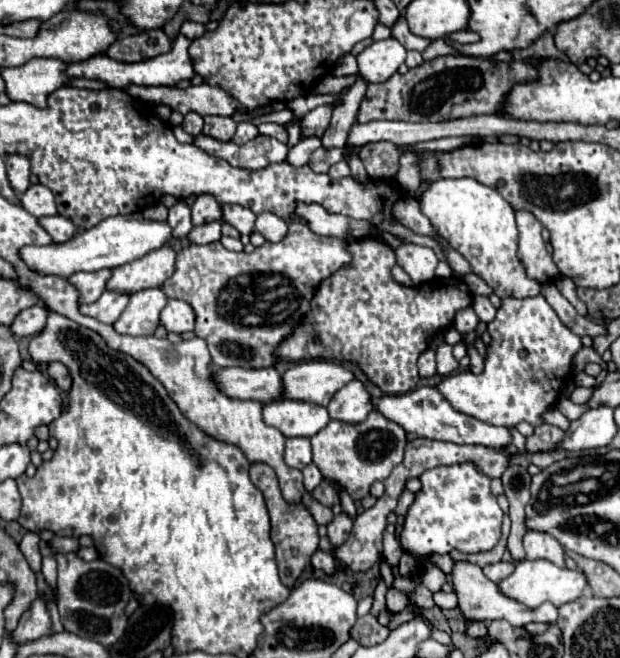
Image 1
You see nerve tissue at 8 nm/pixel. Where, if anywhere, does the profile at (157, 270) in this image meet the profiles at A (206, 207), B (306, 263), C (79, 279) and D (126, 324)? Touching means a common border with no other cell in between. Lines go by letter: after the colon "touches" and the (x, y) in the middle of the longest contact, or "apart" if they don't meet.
A: apart
B: touches (173, 271)
C: touches (108, 280)
D: touches (145, 289)

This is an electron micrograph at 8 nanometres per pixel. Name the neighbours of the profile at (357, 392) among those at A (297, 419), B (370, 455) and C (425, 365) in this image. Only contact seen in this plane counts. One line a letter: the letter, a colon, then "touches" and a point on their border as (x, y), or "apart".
A: touches (328, 413)
B: touches (352, 423)
C: apart

